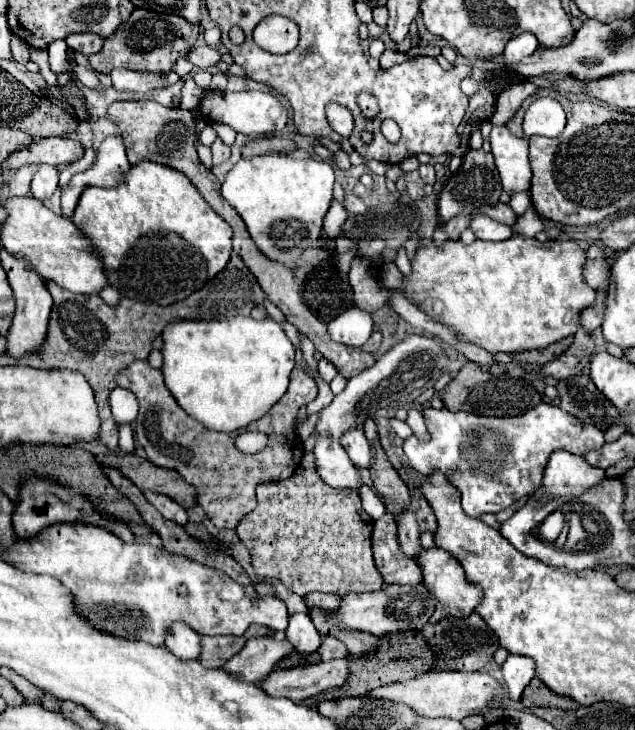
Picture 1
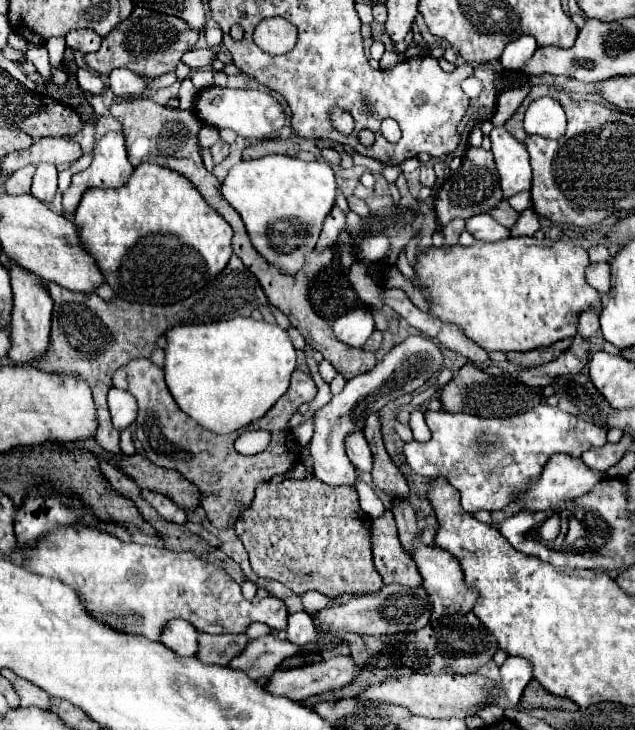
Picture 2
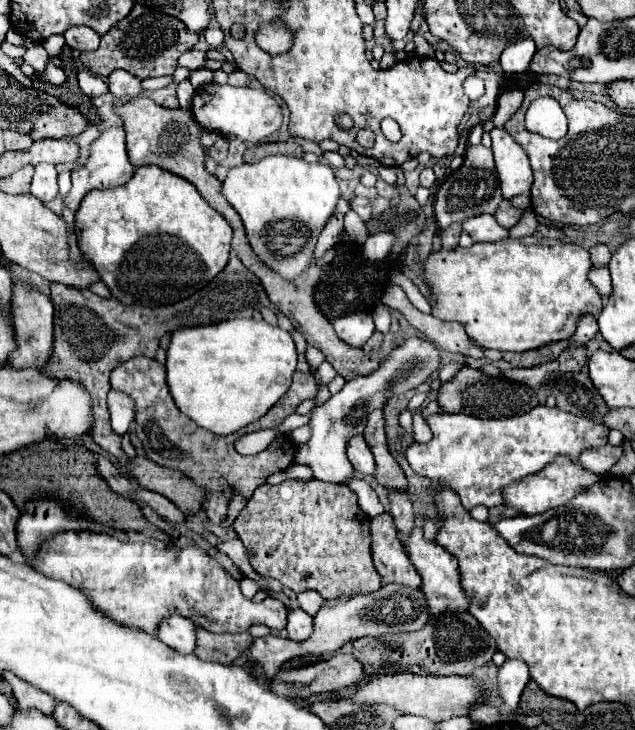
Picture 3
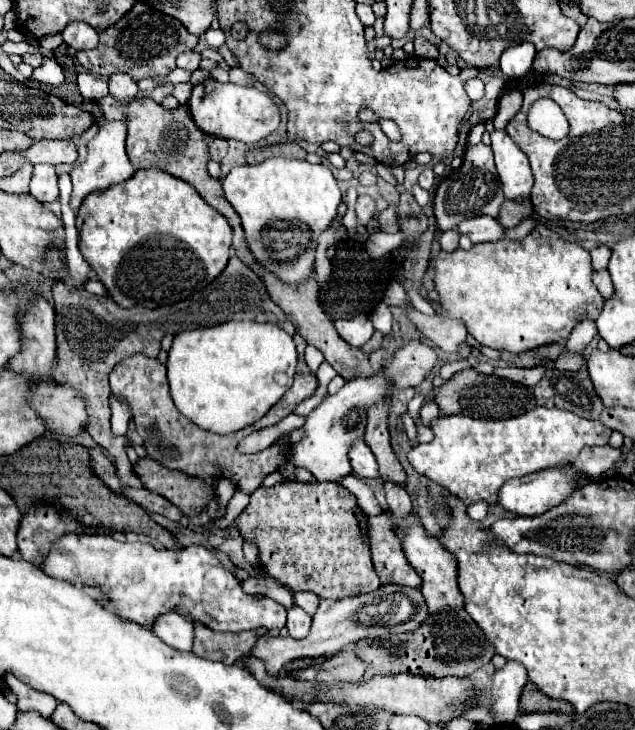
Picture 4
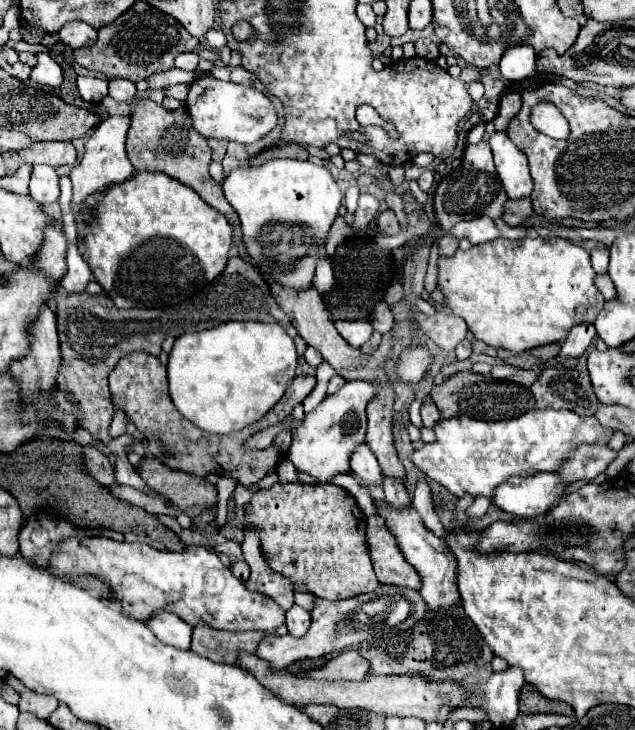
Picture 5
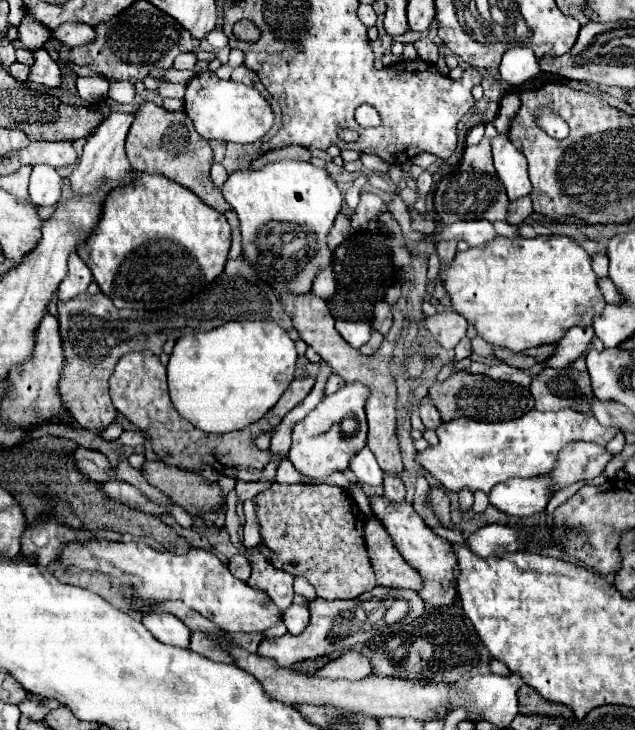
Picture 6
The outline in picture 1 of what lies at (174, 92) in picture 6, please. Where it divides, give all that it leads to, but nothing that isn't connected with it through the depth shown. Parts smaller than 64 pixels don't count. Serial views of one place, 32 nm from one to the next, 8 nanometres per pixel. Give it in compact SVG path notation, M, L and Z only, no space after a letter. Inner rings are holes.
M192 78L184 80L184 88L182 88L182 100L180 100L180 106L186 108L186 110L192 110L200 104L200 100L204 98L206 94L206 88L198 88L196 82Z

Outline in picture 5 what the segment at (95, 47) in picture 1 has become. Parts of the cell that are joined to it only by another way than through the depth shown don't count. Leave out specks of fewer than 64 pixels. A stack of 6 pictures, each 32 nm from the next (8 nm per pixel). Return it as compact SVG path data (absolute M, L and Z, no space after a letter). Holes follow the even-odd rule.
M68 22L64 24L64 28L58 32L60 40L64 44L68 44L70 48L88 48L88 46L94 46L96 44L96 38L98 38L98 32L84 24L84 22Z

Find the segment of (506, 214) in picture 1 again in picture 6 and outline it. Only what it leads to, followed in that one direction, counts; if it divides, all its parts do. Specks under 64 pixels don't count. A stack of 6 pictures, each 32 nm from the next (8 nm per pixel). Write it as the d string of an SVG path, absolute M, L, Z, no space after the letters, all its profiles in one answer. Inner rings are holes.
M528 196L520 198L520 200L514 200L514 202L508 202L508 224L512 226L518 226L522 224L528 216L532 214L532 200Z

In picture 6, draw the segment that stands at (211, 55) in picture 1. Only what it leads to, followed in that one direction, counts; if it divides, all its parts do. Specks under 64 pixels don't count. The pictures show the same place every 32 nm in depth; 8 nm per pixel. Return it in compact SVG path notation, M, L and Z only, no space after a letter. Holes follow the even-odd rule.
M180 54L180 56L176 56L176 60L174 60L174 68L176 68L176 70L194 70L196 62L198 62L196 54Z

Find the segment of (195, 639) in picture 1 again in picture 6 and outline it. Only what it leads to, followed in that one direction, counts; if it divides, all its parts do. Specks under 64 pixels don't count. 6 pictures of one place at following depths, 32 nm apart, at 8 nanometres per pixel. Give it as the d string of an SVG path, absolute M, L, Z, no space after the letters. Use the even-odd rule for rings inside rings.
M150 612L142 618L142 624L164 644L172 644L178 648L188 648L190 644L190 628L172 614L166 612Z

